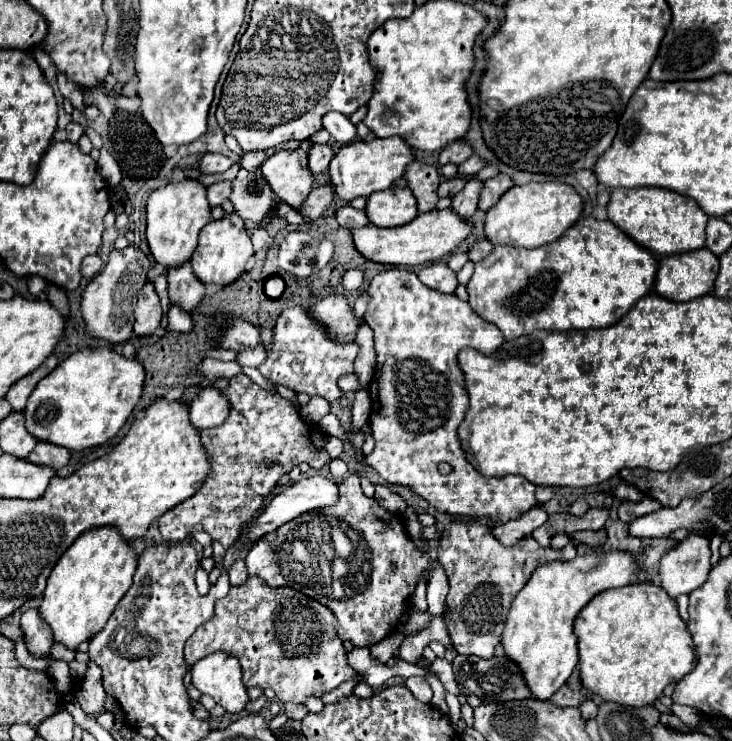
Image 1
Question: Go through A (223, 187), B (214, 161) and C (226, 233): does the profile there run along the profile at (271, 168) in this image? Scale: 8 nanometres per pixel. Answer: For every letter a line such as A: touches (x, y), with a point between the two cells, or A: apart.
A: apart
B: apart
C: apart

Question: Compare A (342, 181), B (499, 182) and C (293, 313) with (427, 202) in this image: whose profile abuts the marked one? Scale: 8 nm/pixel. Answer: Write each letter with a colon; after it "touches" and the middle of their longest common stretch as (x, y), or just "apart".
A: touches (407, 167)
B: apart
C: apart

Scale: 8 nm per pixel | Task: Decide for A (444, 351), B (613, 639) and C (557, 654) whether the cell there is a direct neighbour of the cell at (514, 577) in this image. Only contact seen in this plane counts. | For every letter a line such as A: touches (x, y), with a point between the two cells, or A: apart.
A: touches (473, 519)
B: apart
C: touches (524, 585)

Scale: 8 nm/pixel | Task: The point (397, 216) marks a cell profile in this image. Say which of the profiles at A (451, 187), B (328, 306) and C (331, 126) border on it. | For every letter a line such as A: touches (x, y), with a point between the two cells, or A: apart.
A: apart
B: apart
C: apart

